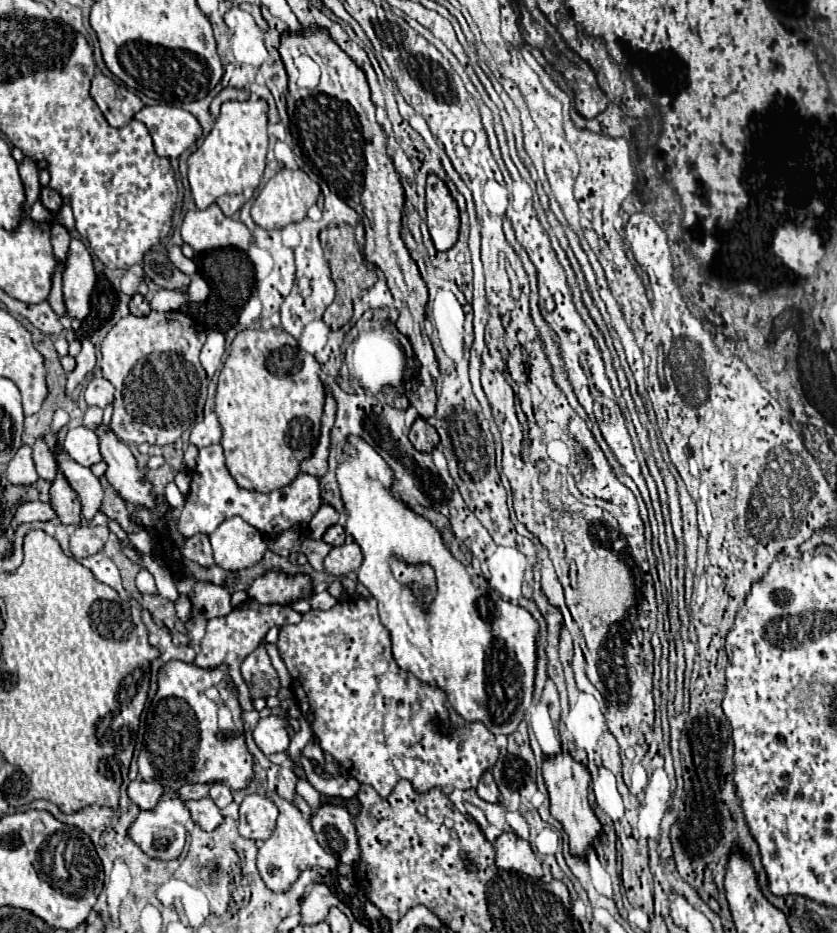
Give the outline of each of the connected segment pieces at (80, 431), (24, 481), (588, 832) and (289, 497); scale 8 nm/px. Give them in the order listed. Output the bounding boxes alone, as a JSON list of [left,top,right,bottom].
[[62,427,102,467],[6,445,38,485],[542,755,602,859],[178,445,322,539]]

